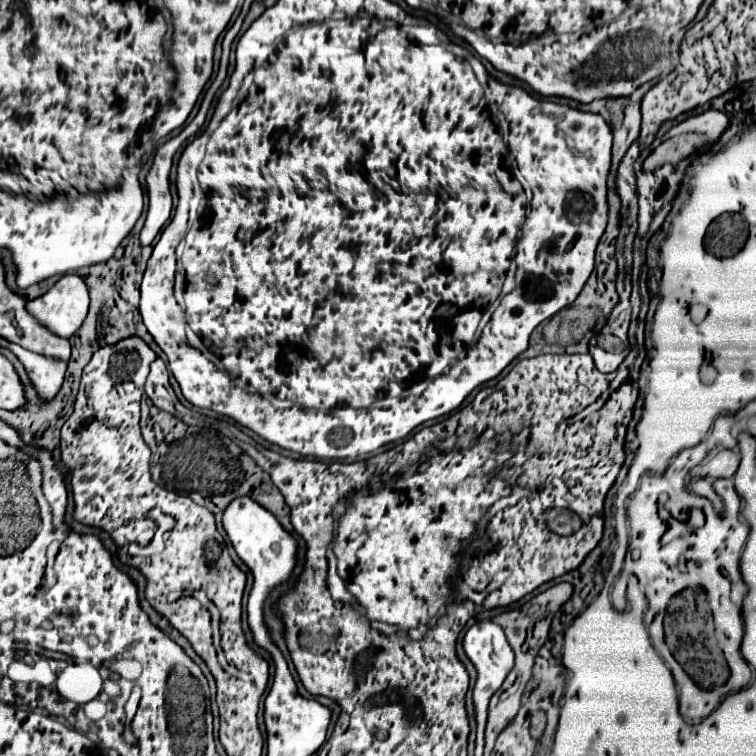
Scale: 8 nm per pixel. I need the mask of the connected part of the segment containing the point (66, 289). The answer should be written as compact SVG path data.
M76 274L62 276L44 296L28 300L32 314L44 328L60 338L70 338L82 326L88 314L88 288Z

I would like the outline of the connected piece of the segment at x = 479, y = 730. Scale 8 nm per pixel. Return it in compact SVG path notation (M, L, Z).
M486 620L486 622L476 622L472 628L468 628L464 640L462 640L462 648L466 652L466 656L470 658L470 662L474 664L478 678L476 678L476 686L474 686L474 708L476 708L476 736L482 742L484 738L484 728L486 728L486 710L488 710L488 700L490 696L500 688L500 684L504 682L504 678L508 676L508 672L514 666L514 652L506 642L504 630Z

